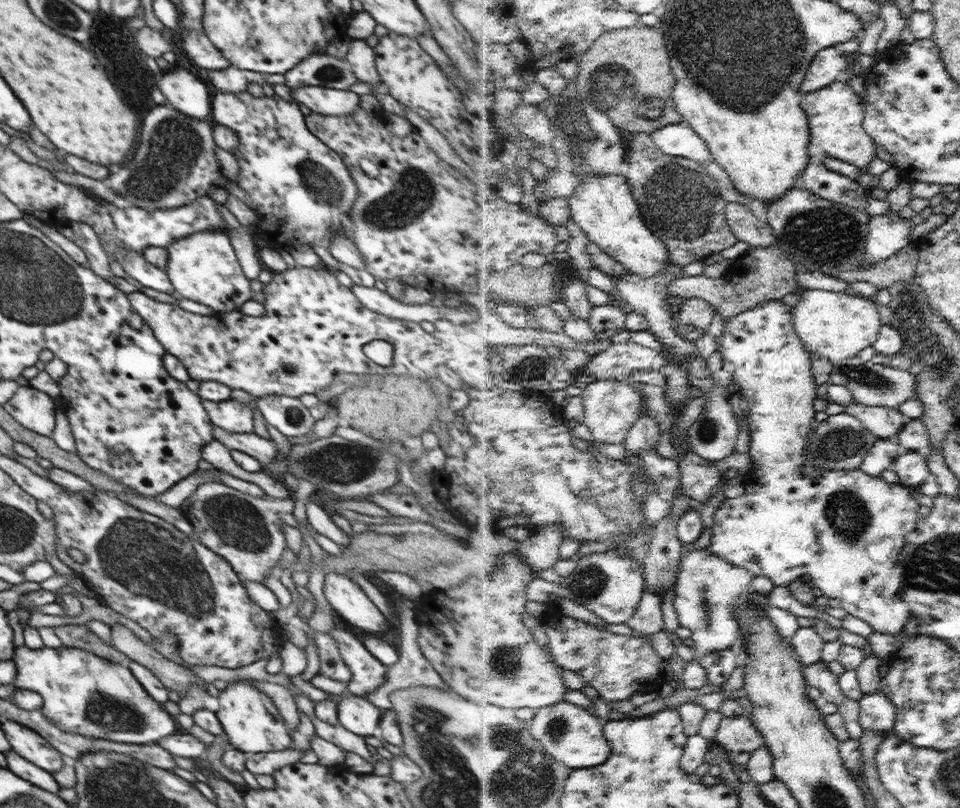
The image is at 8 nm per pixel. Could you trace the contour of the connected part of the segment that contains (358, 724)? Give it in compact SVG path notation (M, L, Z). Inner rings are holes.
M356 695L340 697L337 702L339 724L361 737L372 736L383 710Z

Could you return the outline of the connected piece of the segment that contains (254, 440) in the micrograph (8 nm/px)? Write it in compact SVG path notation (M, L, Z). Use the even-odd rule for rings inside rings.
M215 426L213 428L213 438L226 445L231 451L245 452L258 460L262 466L273 462L277 455L276 444L267 438L262 438L259 434L236 433L222 430Z

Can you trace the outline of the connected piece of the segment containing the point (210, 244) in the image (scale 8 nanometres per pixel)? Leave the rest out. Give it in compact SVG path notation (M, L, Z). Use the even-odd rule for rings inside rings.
M204 231L175 240L165 247L168 262L165 271L174 285L174 295L209 306L214 312L229 313L251 299L251 280L238 262L229 235L222 231Z

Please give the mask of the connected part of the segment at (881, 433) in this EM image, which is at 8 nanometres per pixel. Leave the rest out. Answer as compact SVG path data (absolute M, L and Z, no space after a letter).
M856 400L846 406L846 412L857 416L880 439L897 439L909 421L900 409L868 406Z

